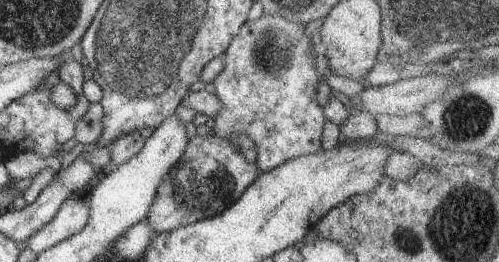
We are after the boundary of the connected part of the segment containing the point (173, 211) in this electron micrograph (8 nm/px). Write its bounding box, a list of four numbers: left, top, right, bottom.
[147,135,261,235]

